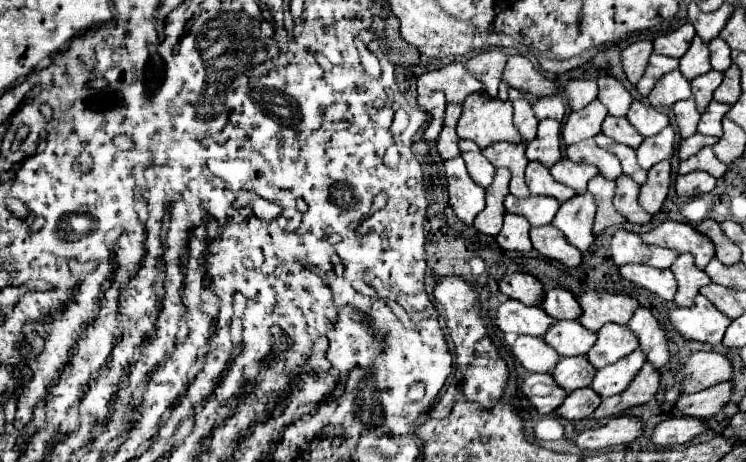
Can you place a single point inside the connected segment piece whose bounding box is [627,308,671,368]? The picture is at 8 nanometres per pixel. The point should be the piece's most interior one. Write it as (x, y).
(652, 340)

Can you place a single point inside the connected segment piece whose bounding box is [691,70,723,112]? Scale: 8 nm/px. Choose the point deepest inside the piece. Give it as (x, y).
(703, 87)

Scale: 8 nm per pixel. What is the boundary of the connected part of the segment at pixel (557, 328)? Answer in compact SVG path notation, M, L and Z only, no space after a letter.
M557 320L543 340L553 346L559 356L581 356L593 348L597 334L581 326L579 320Z

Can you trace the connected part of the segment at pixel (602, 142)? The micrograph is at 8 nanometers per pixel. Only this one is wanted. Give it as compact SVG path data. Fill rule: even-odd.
M597 134L597 136L595 136L595 142L597 142L601 148L613 152L613 154L621 160L623 172L625 172L627 176L631 176L637 184L643 184L643 182L647 180L647 172L637 164L637 154L635 154L633 148L629 148L629 146L625 146L625 144L619 144L619 142L607 138L605 134Z

